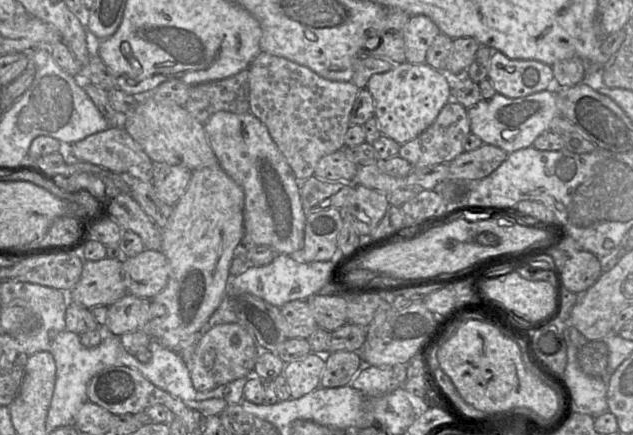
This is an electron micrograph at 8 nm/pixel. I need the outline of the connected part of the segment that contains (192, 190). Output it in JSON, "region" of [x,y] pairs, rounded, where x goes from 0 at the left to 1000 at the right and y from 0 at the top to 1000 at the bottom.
{"region":[[[346,375],[336,382],[321,384],[303,393],[302,411],[291,448],[273,474],[273,483],[264,515],[259,524],[254,526],[254,577],[265,595],[265,602],[269,607],[269,625],[265,648],[259,664],[248,678],[245,678],[240,687],[237,687],[234,768],[242,782],[250,784],[258,795],[267,802],[281,805],[286,798],[286,791],[292,786],[303,768],[314,763],[321,754],[333,724],[346,706],[354,680],[360,674],[363,614],[370,591],[376,582],[376,566],[381,561],[385,543],[384,480],[385,441],[382,432],[376,423],[373,423],[365,407],[359,402],[359,398],[348,384]]]}

